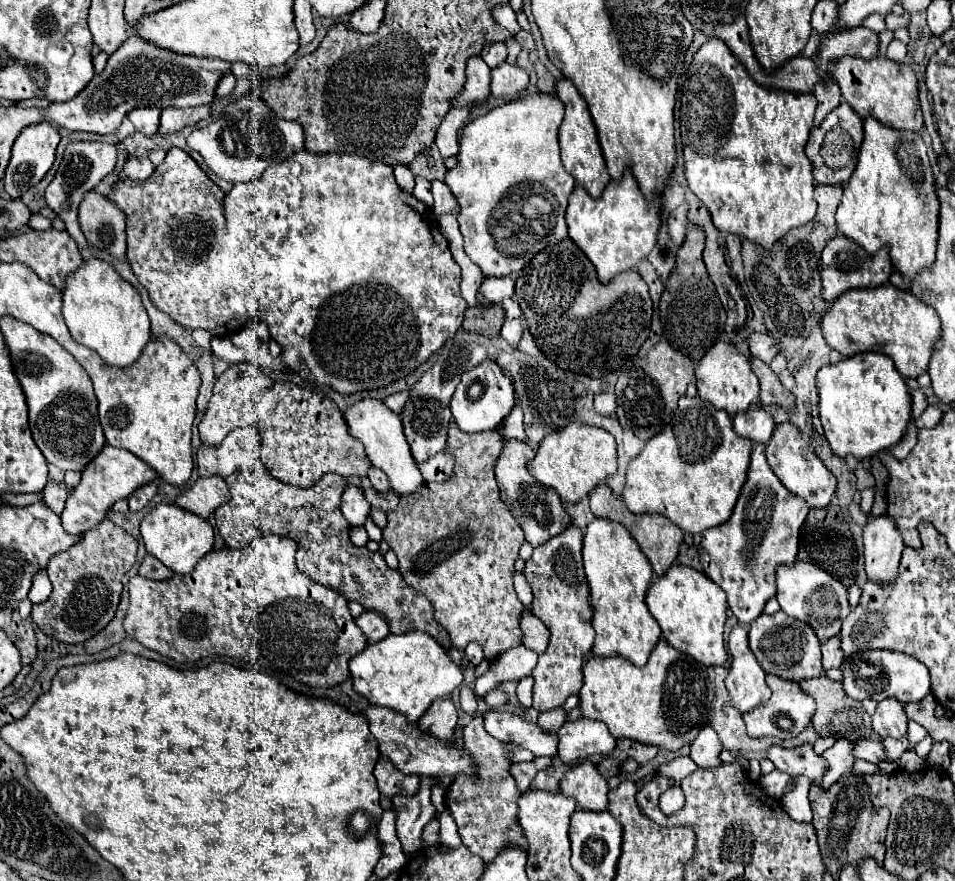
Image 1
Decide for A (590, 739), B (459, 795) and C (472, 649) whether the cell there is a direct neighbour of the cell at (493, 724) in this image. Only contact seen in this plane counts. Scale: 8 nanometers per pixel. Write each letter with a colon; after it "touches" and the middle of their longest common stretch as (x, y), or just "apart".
A: touches (557, 744)
B: touches (491, 733)
C: apart

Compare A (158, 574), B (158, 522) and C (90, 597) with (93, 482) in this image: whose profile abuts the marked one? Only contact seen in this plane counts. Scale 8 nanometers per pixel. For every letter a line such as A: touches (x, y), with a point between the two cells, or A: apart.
A: apart
B: apart
C: touches (93, 526)

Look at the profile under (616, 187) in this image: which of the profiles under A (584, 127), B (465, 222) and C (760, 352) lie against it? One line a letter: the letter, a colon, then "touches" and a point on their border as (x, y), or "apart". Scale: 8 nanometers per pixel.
A: touches (588, 192)
B: touches (566, 209)
C: apart

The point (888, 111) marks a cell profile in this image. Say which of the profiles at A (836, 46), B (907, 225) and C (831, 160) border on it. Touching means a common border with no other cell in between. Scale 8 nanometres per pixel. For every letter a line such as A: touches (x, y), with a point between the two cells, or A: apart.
A: touches (852, 56)
B: touches (890, 126)
C: touches (852, 109)

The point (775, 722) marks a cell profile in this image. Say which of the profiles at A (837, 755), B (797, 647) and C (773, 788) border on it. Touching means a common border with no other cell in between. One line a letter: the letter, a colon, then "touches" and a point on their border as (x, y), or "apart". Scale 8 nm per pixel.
A: apart
B: touches (781, 678)
C: apart

